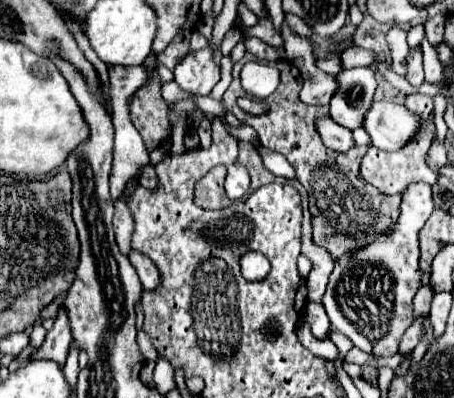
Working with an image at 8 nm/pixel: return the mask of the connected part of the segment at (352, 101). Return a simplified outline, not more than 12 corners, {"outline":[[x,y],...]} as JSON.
{"outline":[[376,69],[338,75],[330,117],[348,129],[362,127],[376,91]]}

